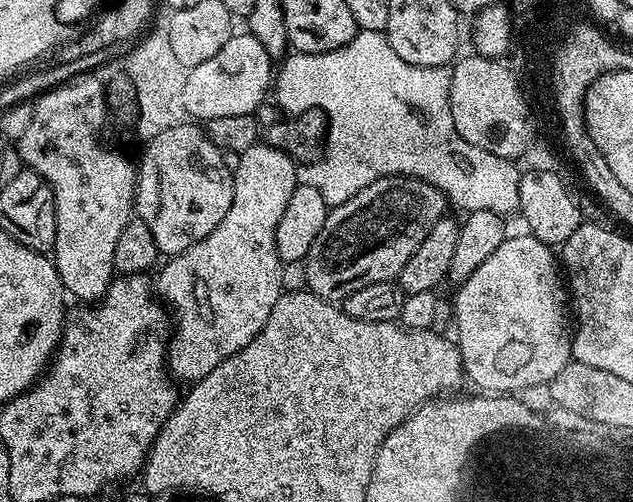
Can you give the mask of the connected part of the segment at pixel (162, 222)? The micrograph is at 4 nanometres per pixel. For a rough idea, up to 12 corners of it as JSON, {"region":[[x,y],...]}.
{"region":[[204,126],[136,164],[135,215],[172,257],[227,217],[233,172]]}

